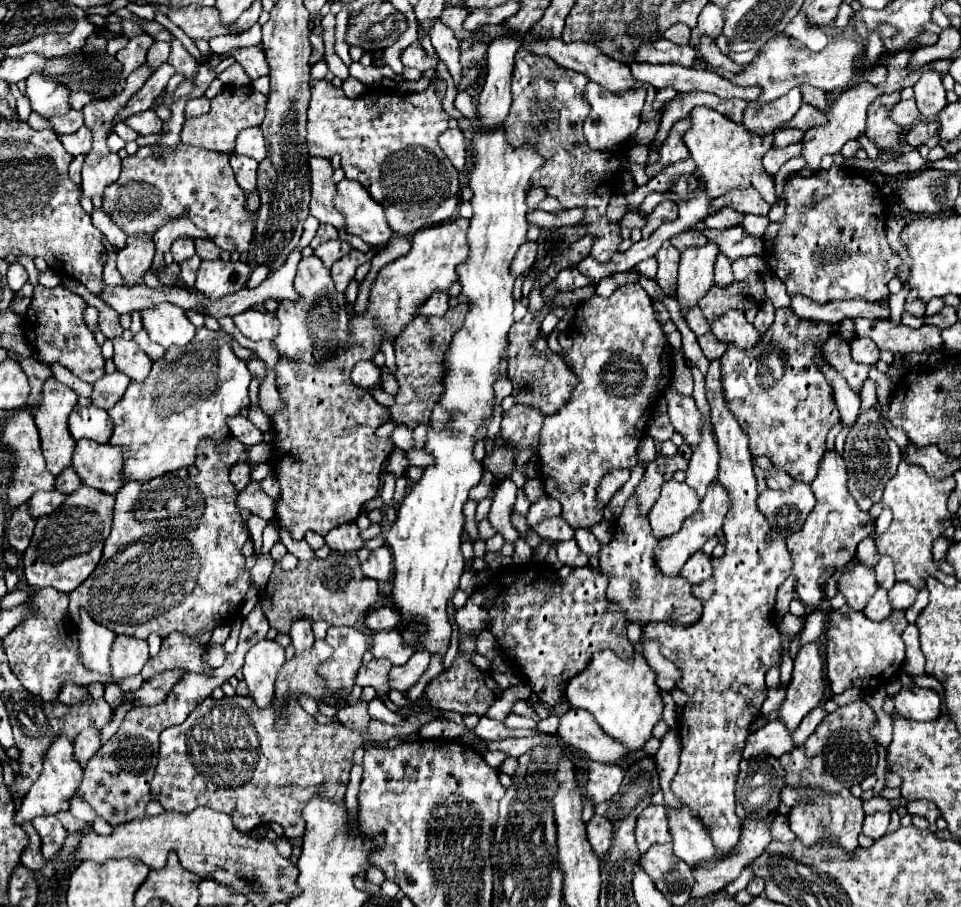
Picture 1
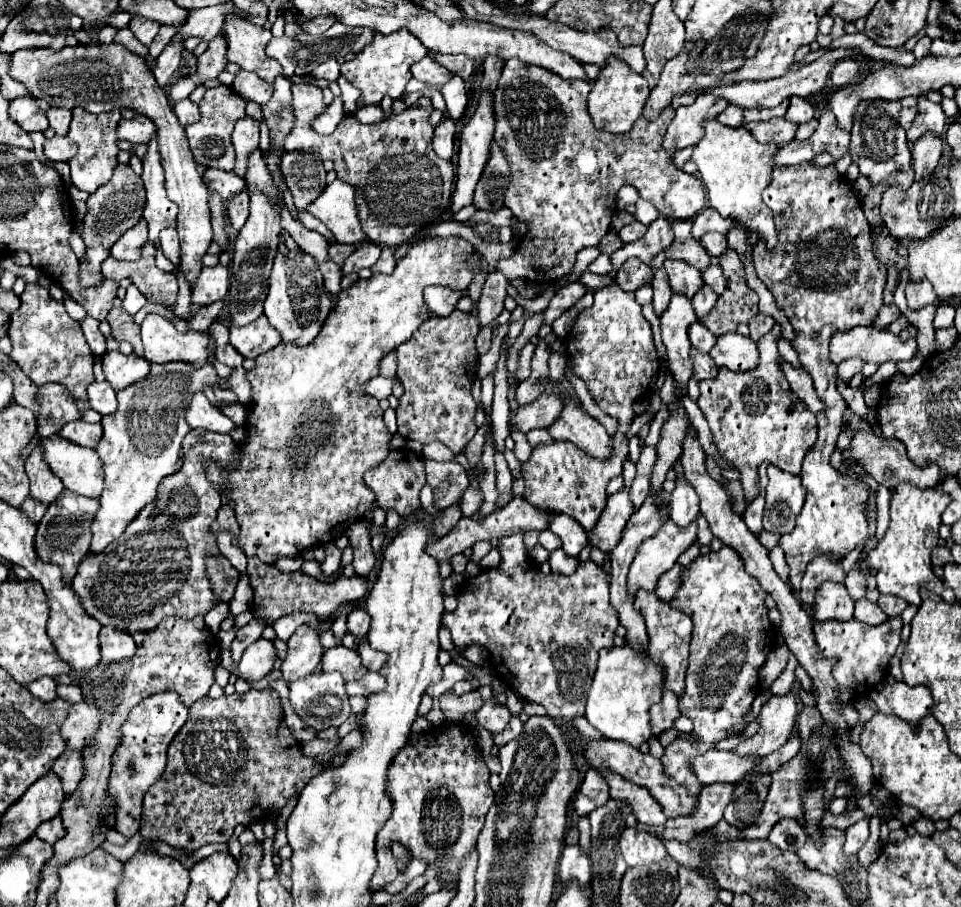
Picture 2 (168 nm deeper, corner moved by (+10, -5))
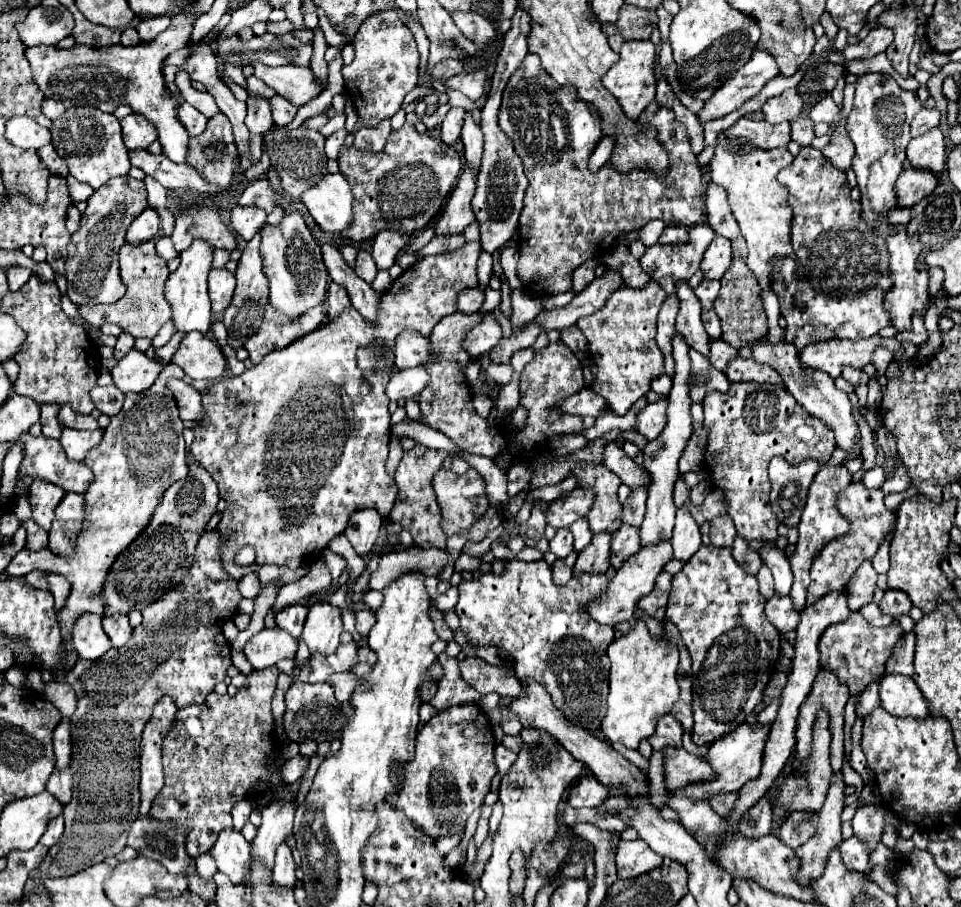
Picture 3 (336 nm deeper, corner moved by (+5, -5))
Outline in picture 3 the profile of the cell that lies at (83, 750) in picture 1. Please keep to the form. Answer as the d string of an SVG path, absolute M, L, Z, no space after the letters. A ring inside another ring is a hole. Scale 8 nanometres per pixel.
M71 768L55 770L47 782L47 792L51 792L61 804L67 804L71 800L71 790L73 790Z

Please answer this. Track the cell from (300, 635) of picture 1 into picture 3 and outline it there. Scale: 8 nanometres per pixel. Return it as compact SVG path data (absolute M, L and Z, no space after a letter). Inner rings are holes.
M291 606L291 608L283 608L283 612L277 612L275 616L275 622L281 630L289 632L293 638L299 638L301 636L301 630L303 630L303 624L305 624L305 618L307 618L307 608L305 606Z

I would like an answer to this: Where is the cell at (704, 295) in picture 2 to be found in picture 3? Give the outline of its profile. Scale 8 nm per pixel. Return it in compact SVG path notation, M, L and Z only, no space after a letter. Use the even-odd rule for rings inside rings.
M707 310L707 312L701 312L701 318L703 318L703 326L707 330L707 334L711 338L719 338L721 336L721 326L719 326L719 318L715 314L715 310Z

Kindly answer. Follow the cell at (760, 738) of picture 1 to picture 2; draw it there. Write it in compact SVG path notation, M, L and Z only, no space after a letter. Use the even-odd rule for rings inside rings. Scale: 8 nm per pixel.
M708 750L702 756L690 758L690 770L698 778L702 786L714 782L732 782L740 780L760 758L754 756L734 756L734 752L726 750Z

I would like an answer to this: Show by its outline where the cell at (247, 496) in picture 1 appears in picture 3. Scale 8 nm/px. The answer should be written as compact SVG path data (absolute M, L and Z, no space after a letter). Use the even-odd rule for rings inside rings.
M247 574L239 580L239 592L245 598L255 598L259 594L259 578L257 574Z

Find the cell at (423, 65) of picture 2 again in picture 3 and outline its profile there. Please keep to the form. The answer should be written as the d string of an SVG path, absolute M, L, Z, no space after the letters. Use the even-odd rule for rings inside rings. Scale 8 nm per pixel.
M477 70L477 72L467 72L467 74L459 74L459 76L451 76L447 80L441 80L443 84L447 84L447 88L459 90L463 92L467 98L471 100L479 100L485 88L485 72Z

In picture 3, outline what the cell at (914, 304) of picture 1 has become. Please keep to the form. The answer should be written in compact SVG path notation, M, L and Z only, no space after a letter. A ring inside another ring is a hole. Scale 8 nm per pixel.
M929 268L929 294L935 296L941 290L943 282L943 272L939 268Z

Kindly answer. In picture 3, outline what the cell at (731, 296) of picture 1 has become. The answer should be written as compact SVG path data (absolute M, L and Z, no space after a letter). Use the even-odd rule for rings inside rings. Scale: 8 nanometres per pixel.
M737 238L731 240L733 244L733 266L727 270L727 274L721 280L721 294L715 300L715 312L721 320L721 338L729 342L735 350L739 350L749 340L759 340L767 334L767 316L763 310L763 304L759 300L759 284L755 284L755 278L751 278L751 270L747 268L747 248L745 240Z

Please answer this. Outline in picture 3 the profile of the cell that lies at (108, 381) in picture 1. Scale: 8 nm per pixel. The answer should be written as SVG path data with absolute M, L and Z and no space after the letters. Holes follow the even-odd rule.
M95 386L91 390L91 400L95 404L97 410L101 410L103 414L107 416L115 416L119 414L121 410L121 404L123 404L123 392L119 392L119 388L115 386Z

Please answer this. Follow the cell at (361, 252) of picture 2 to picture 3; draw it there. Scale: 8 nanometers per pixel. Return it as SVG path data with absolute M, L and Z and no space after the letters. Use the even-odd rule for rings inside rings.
M379 232L373 238L373 246L371 246L371 256L377 264L377 270L387 270L395 264L397 254L407 246L409 236L407 234L399 234L399 232Z

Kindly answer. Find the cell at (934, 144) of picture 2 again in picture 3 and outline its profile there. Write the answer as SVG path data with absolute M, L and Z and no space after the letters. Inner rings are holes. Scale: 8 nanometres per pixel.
M909 168L897 180L897 200L901 208L913 206L921 198L933 192L939 178L931 176L931 172L919 172L919 168Z

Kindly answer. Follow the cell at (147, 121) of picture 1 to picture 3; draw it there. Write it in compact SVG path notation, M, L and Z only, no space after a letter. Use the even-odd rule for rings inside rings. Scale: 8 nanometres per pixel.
M129 114L121 120L123 128L123 142L129 150L147 148L151 142L157 140L157 128L141 114Z

